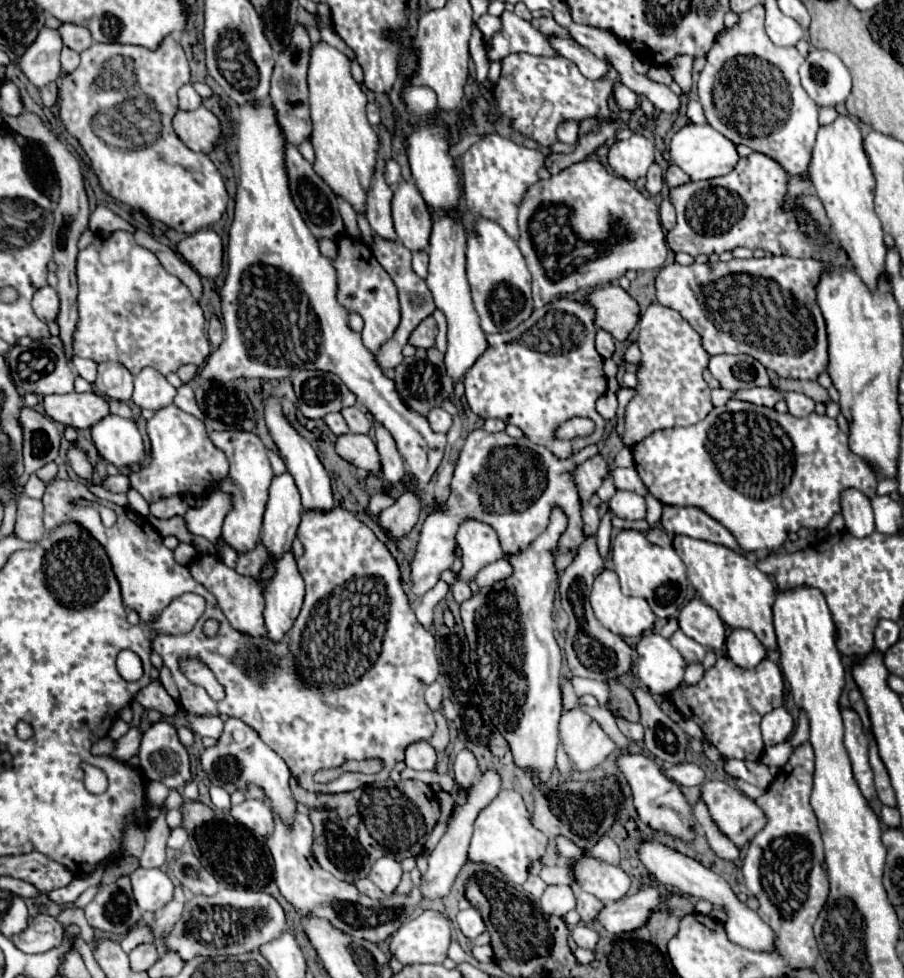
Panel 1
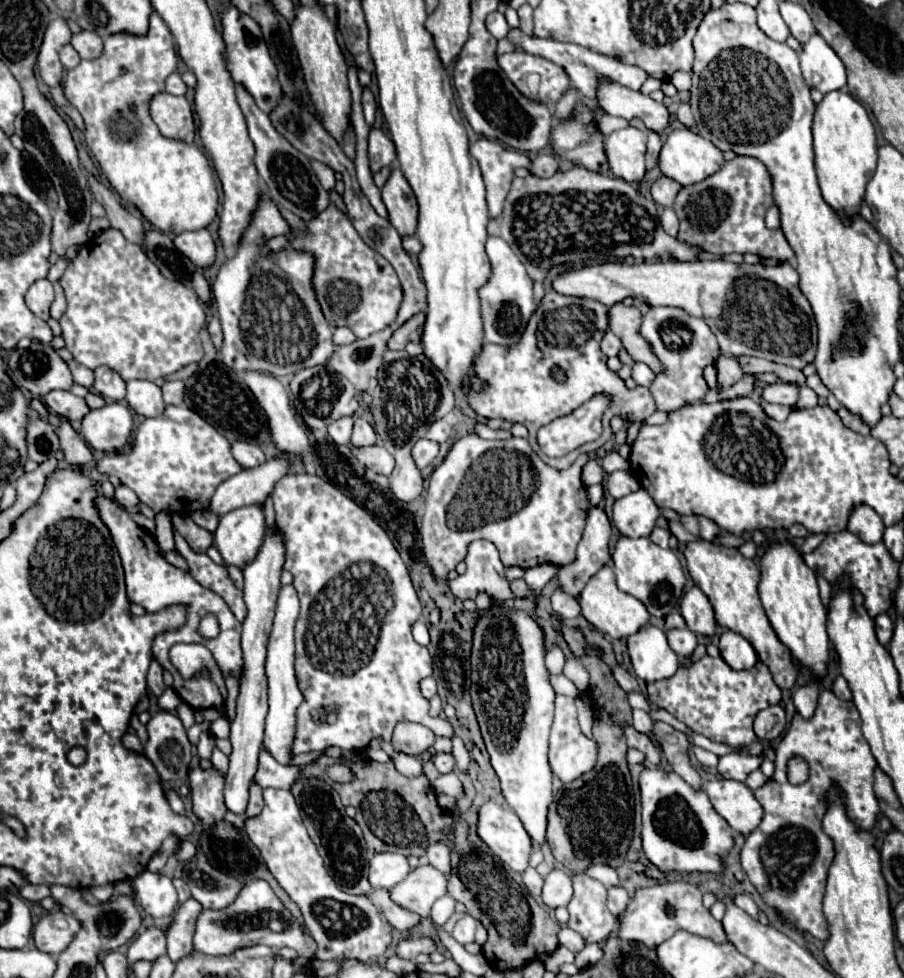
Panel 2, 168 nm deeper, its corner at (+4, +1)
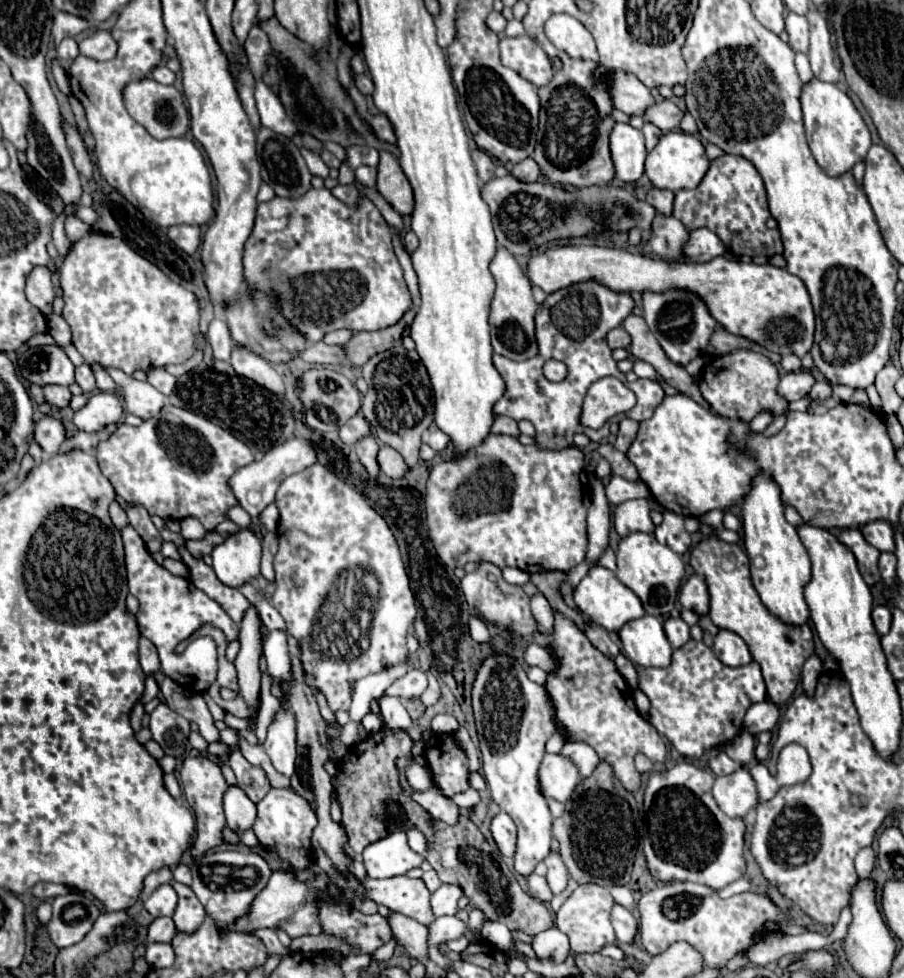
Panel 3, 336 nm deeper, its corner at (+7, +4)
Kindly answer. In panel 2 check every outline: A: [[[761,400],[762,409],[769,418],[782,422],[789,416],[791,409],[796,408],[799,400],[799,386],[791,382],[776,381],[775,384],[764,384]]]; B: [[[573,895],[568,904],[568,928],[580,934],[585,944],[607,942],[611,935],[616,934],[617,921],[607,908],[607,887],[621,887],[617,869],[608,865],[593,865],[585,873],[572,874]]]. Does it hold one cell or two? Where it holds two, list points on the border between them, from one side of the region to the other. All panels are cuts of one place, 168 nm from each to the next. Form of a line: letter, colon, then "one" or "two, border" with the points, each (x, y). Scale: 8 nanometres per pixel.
A: two, border (761, 401), (782, 403), (791, 408)
B: two, border (585, 873), (594, 877), (606, 887)

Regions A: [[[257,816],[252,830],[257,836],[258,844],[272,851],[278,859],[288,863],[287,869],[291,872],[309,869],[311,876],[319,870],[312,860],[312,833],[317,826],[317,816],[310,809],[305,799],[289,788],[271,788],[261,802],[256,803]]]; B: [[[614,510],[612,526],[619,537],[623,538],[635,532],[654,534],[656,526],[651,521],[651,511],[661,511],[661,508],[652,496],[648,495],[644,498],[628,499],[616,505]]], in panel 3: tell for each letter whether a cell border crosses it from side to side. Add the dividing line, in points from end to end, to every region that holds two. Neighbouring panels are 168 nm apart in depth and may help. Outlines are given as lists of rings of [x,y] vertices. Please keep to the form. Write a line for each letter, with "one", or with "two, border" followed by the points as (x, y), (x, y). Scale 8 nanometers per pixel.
A: one
B: one

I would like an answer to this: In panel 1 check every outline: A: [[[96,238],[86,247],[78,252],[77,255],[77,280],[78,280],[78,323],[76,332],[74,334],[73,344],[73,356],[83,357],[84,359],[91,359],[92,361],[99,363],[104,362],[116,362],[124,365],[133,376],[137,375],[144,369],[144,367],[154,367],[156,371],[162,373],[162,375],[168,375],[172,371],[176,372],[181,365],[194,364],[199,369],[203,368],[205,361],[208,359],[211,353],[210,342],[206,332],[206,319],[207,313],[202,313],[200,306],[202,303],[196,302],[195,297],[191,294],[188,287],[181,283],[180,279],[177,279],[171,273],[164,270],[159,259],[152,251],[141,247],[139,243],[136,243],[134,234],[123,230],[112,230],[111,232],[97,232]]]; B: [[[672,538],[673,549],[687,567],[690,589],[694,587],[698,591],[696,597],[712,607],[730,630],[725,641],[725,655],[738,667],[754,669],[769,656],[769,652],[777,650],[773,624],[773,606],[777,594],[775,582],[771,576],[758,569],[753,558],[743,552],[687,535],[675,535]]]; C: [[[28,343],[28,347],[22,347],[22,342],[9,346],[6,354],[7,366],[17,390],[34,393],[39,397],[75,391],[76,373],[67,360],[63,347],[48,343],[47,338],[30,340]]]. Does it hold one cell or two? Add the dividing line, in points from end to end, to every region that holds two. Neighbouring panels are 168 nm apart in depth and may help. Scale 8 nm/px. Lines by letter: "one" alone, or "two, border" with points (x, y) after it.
A: one
B: two, border (729, 629), (747, 628), (768, 652)
C: one

